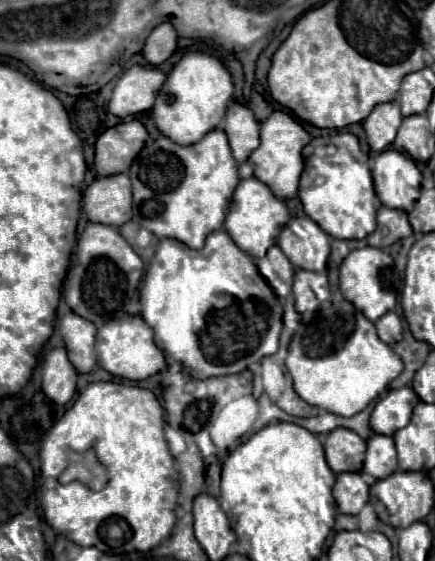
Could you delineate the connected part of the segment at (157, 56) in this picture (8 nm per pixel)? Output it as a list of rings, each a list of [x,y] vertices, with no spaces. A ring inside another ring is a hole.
[[[161,23],[149,33],[141,53],[149,65],[161,65],[173,55],[175,49],[177,49],[177,33],[173,25]]]

